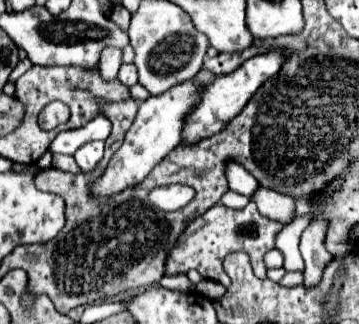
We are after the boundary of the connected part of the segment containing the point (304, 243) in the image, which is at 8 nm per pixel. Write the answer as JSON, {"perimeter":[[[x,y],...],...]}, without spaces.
{"perimeter":[[[309,224],[301,236],[301,256],[305,260],[305,288],[313,288],[321,282],[323,270],[331,262],[331,254],[323,248],[323,228]]]}

